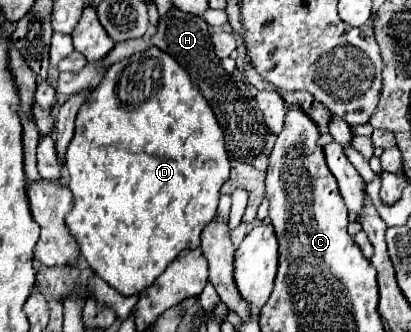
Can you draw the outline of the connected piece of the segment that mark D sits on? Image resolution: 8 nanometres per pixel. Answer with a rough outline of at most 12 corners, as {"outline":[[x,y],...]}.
{"outline":[[113,63],[65,153],[81,255],[127,295],[229,179],[185,69]]}

